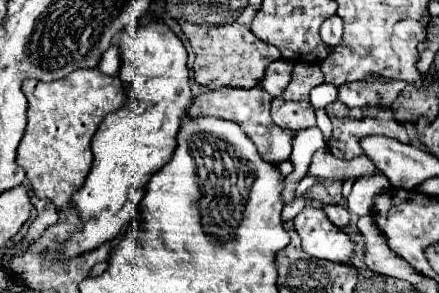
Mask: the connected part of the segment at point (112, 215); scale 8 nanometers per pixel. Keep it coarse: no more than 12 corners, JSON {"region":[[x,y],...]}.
{"region":[[165,22],[121,30],[131,108],[93,136],[67,258],[113,240],[171,160],[193,100]]}

